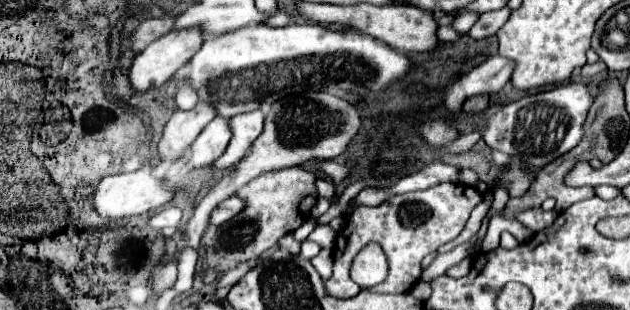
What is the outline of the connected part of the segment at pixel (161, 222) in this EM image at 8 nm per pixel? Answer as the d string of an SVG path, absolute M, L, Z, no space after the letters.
M166 207L162 209L160 213L152 215L148 225L154 227L154 229L164 229L164 227L178 227L180 223L180 217L182 217L182 211L178 207Z

